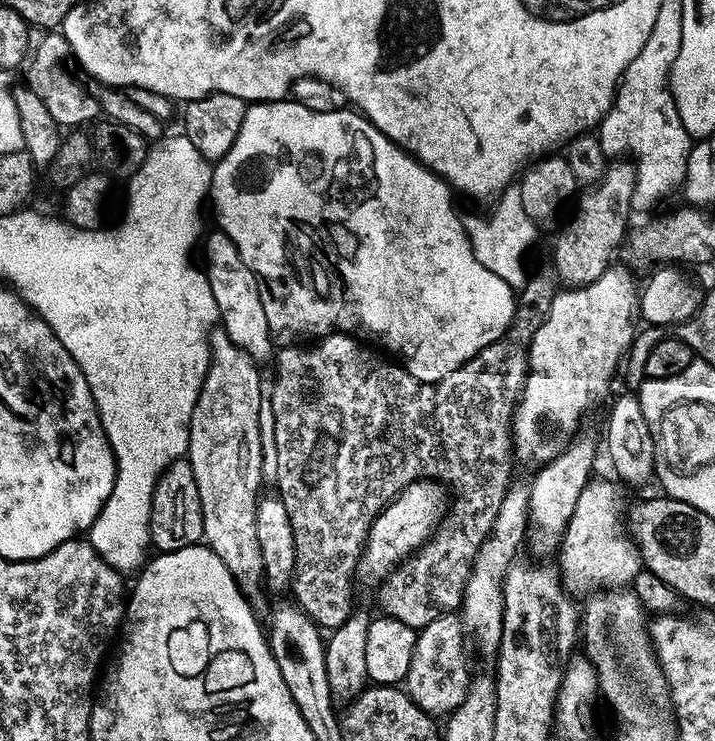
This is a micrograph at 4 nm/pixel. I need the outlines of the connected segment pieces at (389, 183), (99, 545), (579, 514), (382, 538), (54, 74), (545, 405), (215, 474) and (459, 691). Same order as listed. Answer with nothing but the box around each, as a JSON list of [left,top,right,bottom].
[[210,98,518,384],[86,476,160,573],[558,479,644,598],[356,480,450,586],[26,30,102,130],[512,267,638,466],[186,330,266,606],[404,613,474,718]]

